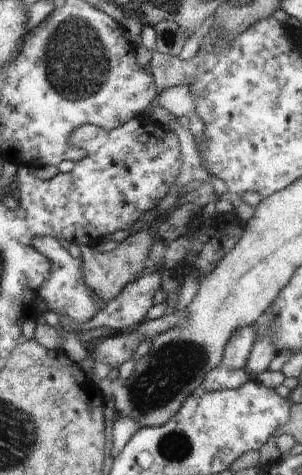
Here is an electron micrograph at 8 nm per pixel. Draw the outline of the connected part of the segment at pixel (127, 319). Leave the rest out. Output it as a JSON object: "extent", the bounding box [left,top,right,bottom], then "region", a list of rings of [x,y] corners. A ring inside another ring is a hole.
{"extent":[87,271,160,332],"region":[[[160,271],[138,277],[129,282],[118,296],[104,304],[87,326],[106,326],[120,332],[128,332],[147,318],[146,313],[160,297]]]}

